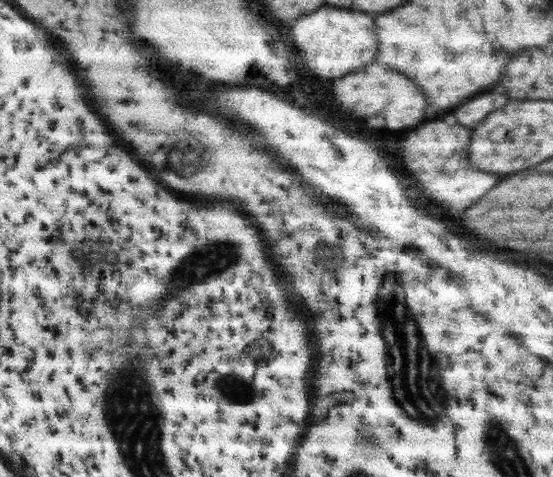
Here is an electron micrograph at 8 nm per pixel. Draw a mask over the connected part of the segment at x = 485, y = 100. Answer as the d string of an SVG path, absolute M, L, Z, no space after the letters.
M482 93L470 98L470 101L461 103L456 109L452 109L450 113L454 113L456 123L472 129L476 123L480 123L491 111L506 105L506 102L506 97L502 93L500 95L492 93L492 97L490 97L490 93Z

